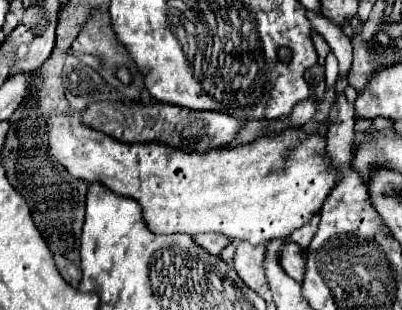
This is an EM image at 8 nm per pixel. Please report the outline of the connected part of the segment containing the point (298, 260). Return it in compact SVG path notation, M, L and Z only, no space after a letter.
M286 241L280 253L280 267L290 275L294 281L304 279L304 269L306 269L306 255L300 251L300 247L294 241Z

